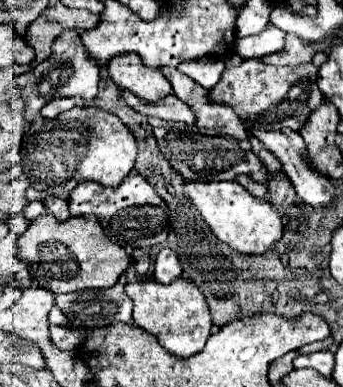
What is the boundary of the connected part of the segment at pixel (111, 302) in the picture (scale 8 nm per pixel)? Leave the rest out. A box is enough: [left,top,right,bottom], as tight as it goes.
[57,275,133,327]

